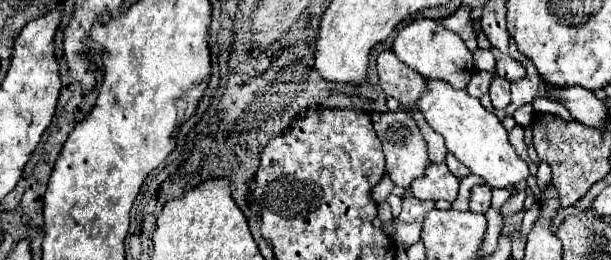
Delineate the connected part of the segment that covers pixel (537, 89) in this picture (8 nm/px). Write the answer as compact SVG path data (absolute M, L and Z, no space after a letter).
M510 40L509 42L508 53L526 68L526 76L524 76L522 80L518 80L518 82L512 82L512 102L506 107L507 116L512 116L516 108L520 108L520 106L524 106L524 104L532 104L532 100L536 100L538 96L550 98L550 100L556 100L556 102L562 104L562 100L554 98L554 96L546 90L546 86L544 86L544 82L540 80L536 68L532 62L518 50L516 44L514 44L514 40Z

